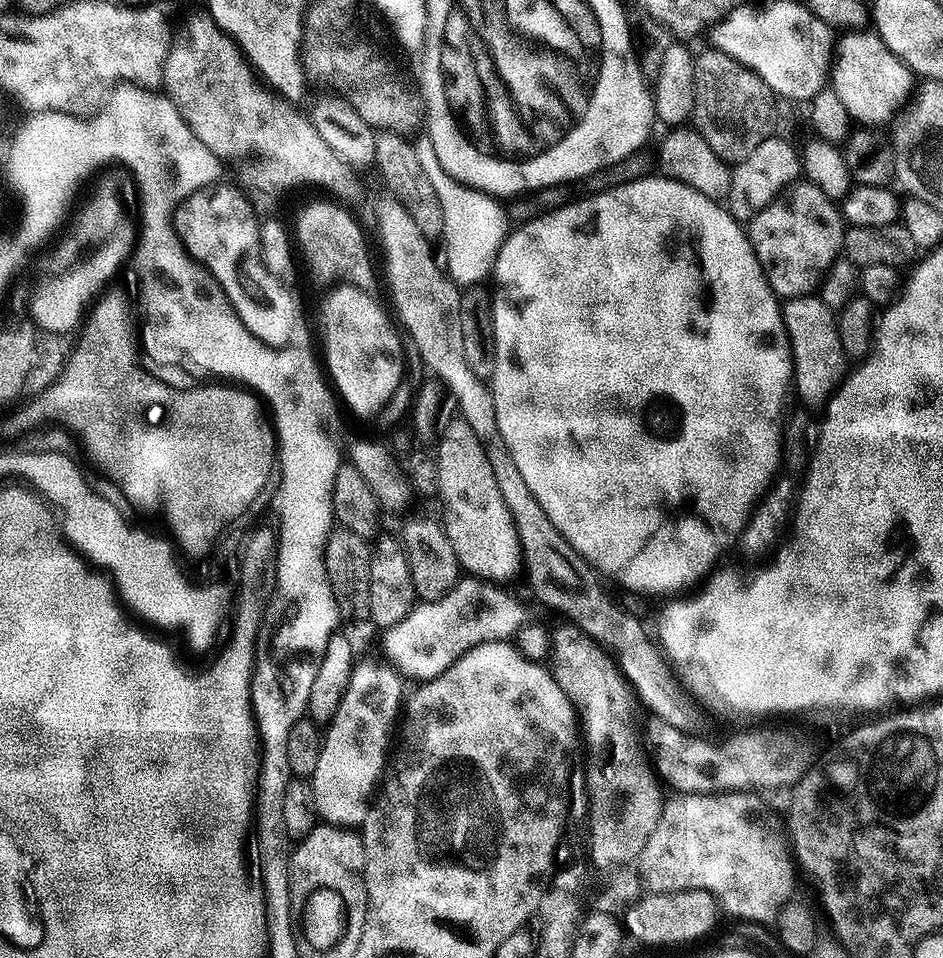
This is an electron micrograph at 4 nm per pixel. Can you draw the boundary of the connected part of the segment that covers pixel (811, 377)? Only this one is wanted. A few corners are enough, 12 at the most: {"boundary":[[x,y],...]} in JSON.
{"boundary":[[819,295],[782,304],[792,384],[827,405],[846,375],[837,313]]}

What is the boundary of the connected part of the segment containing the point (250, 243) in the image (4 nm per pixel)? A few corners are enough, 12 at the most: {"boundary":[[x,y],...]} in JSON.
{"boundary":[[225,182],[178,205],[184,251],[236,319],[283,349],[296,300],[260,257],[261,221]]}

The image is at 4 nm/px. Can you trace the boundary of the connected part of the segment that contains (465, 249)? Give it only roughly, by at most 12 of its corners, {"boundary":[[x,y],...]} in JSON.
{"boundary":[[417,135],[442,210],[443,267],[461,289],[491,277],[505,207],[446,174]]}

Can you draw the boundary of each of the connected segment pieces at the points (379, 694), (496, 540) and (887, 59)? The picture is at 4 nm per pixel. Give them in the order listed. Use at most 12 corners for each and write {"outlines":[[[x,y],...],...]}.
{"outlines":[[[392,664],[352,665],[310,777],[317,817],[363,825],[406,700]],[[464,419],[434,459],[442,523],[467,575],[508,582],[521,538]],[[875,31],[834,44],[830,86],[857,125],[887,125],[914,74]]]}

